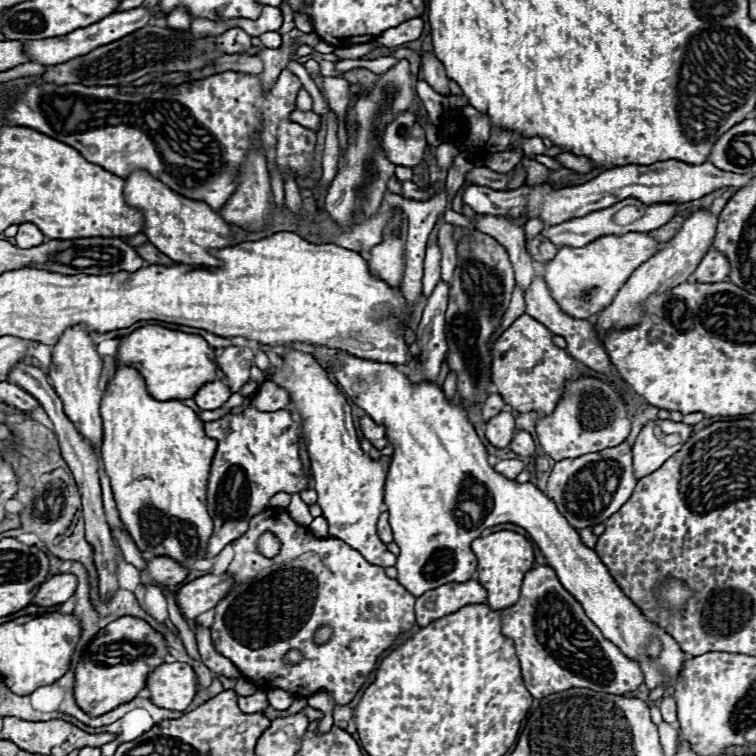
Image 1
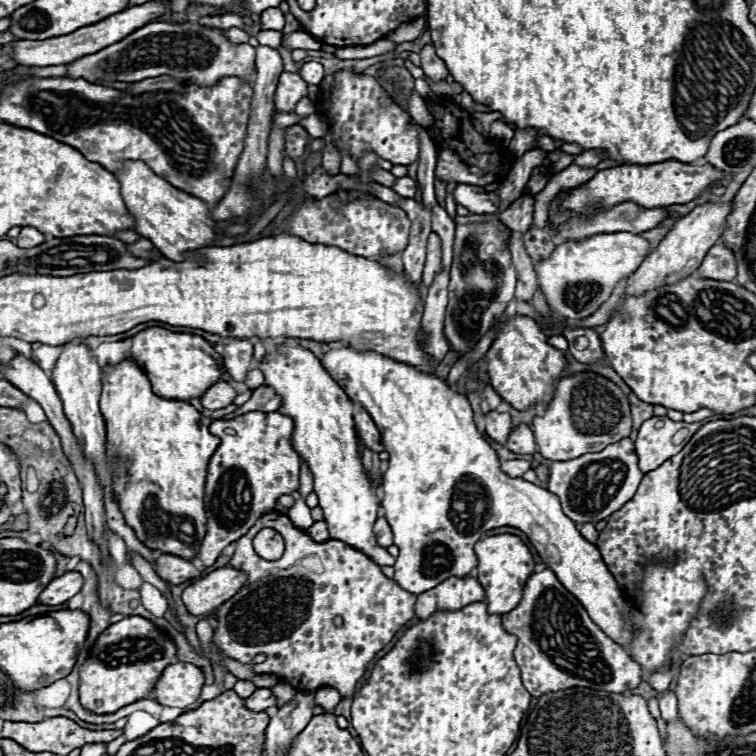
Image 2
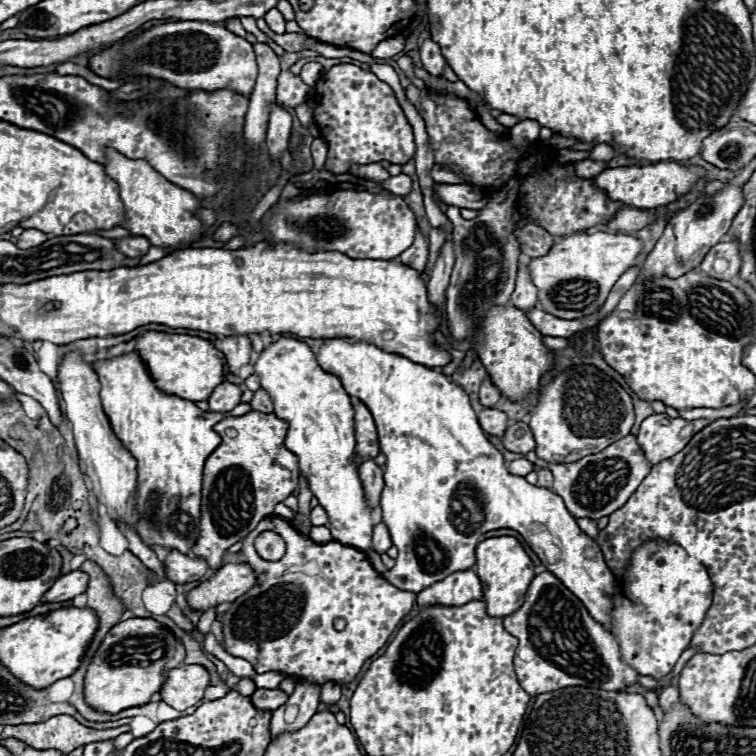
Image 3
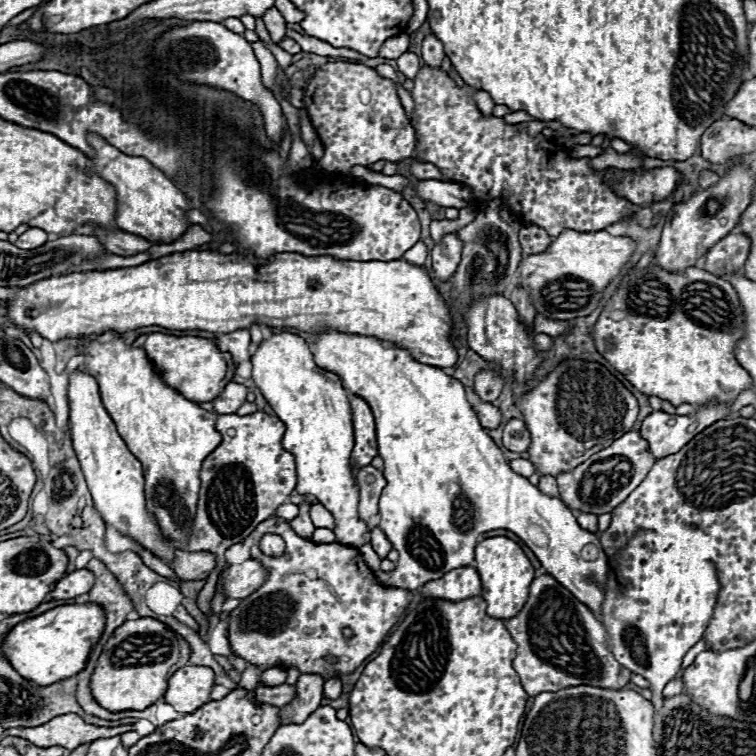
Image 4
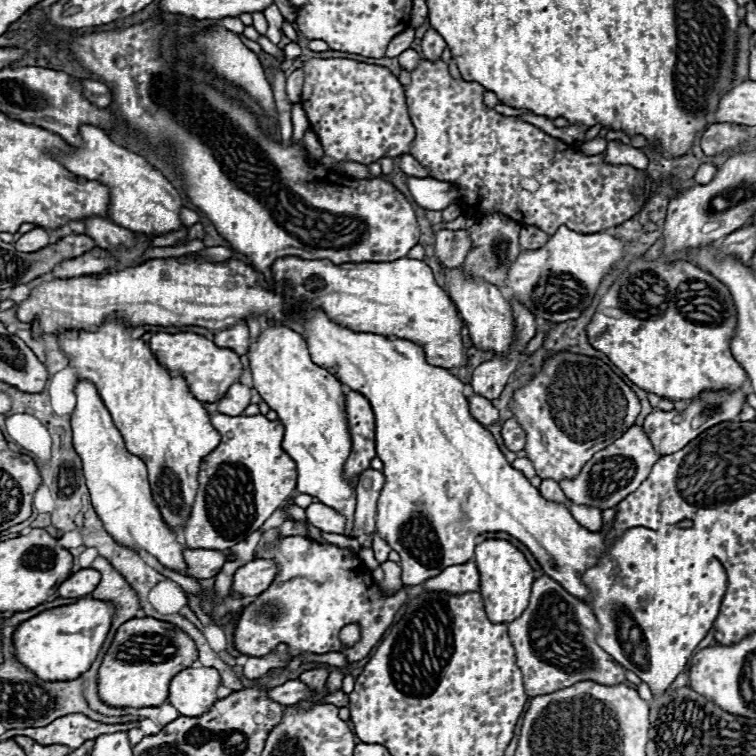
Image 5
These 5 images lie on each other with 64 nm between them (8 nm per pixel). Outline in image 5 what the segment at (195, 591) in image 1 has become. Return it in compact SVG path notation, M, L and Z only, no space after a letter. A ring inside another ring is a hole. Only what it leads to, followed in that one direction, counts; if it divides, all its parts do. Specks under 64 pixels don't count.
M256 558L236 570L232 592L238 592L242 596L258 596L274 582L278 572L280 566L276 560Z

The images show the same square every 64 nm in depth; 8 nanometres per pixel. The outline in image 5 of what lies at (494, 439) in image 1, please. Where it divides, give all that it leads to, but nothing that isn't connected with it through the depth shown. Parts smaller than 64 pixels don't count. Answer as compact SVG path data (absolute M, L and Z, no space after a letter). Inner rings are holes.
M474 394L468 402L470 402L470 412L472 412L472 416L474 416L480 424L488 426L488 424L496 422L498 410L492 406L490 400L486 400L486 398L480 396L480 394Z

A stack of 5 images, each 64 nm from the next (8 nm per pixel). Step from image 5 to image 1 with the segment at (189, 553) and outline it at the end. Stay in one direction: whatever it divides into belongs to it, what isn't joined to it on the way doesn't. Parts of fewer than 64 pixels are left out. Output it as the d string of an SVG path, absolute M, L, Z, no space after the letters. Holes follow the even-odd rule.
M152 558L148 560L148 568L140 574L142 584L160 584L160 586L176 586L180 584L190 570L172 562L172 558Z

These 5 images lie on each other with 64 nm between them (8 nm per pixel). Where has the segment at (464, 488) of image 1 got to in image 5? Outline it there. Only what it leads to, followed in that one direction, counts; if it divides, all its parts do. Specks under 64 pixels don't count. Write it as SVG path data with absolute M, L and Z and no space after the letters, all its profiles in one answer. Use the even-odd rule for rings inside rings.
M320 308L310 312L302 310L300 324L304 326L312 362L326 368L342 384L364 394L372 404L376 414L376 454L384 462L382 474L386 478L378 498L376 532L400 554L402 582L406 586L422 584L448 566L468 562L474 556L476 538L480 534L506 532L532 552L546 576L564 586L572 596L588 600L590 592L580 578L598 562L596 554L600 556L604 550L602 536L582 528L564 504L544 500L538 488L506 462L494 436L472 418L468 400L462 394L464 384L448 368L428 364L422 346L412 340L390 340L372 332L352 332L332 322Z

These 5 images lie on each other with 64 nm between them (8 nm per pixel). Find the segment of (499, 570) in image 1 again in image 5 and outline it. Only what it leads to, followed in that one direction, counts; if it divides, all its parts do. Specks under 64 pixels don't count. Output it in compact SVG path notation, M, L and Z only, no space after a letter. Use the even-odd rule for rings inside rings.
M484 540L474 552L476 566L480 572L480 594L484 600L486 616L492 622L512 622L528 608L530 588L534 582L534 570L526 562L524 554L506 540Z

